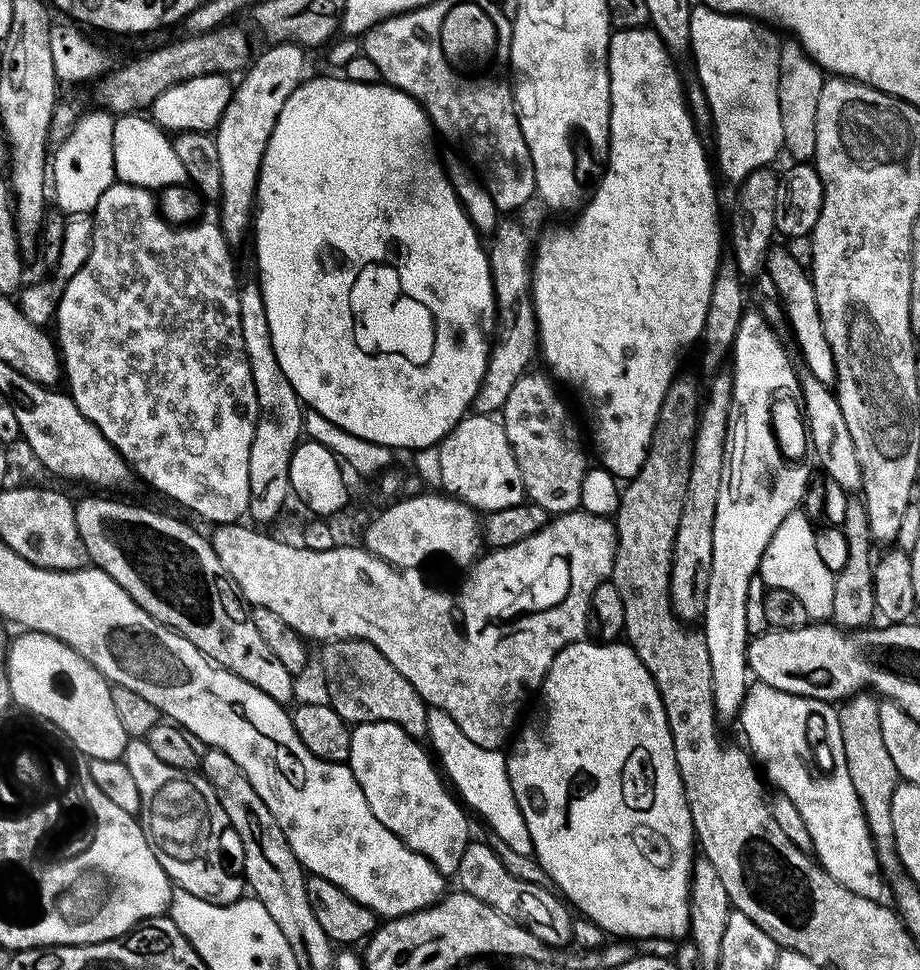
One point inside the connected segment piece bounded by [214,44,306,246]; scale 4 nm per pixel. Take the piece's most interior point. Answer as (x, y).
(242, 134)

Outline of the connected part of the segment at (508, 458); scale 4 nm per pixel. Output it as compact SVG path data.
M471 413L456 424L437 445L440 454L441 489L457 500L487 514L506 506L525 503L522 475L514 450L506 437L503 421L493 415Z

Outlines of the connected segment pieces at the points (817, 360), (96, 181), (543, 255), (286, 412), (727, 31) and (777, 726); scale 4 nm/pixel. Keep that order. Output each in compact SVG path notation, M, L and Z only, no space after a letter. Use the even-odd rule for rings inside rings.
M773 247L767 254L766 272L776 287L775 295L784 307L785 318L788 320L791 339L796 339L800 356L804 359L806 370L818 378L819 382L832 386L836 383L836 367L834 354L830 350L830 342L826 342L826 330L822 326L820 307L816 291L812 285L812 277L784 248Z
M96 108L92 114L81 115L72 132L57 145L50 172L54 182L55 204L65 215L87 214L95 211L99 198L115 183L113 166L113 122L115 117L105 109Z
M651 27L622 28L613 31L608 43L608 69L610 70L610 130L608 131L608 169L596 188L596 193L587 197L586 203L579 209L576 221L569 228L560 228L557 232L548 232L534 248L530 261L532 265L532 309L536 311L536 335L538 337L538 356L544 359L543 367L561 385L569 384L574 391L580 392L584 399L584 408L588 411L588 420L592 423L592 440L596 443L596 452L600 455L602 468L617 481L627 482L638 474L648 453L648 443L652 441L658 410L666 390L677 375L676 363L680 360L684 348L699 341L704 334L706 310L710 306L710 290L714 286L716 272L720 269L720 212L716 209L716 188L712 185L714 168L710 156L704 153L704 144L700 141L698 125L688 111L685 81L680 81L680 72L672 65L673 53L662 42L662 38Z
M241 283L239 290L238 314L242 318L242 340L246 342L250 374L254 378L260 411L254 426L254 439L250 441L250 502L247 515L253 516L257 525L264 526L290 500L290 458L305 435L306 408L300 403L294 386L290 386L290 378L282 374L282 366L278 366L278 354L274 354L274 342L270 342L270 322L266 322L266 302L262 298L259 283Z
M702 2L690 14L690 56L696 59L696 78L708 99L710 129L716 135L714 160L719 175L728 180L743 182L752 171L769 167L784 147L778 114L780 44L775 34L751 16L714 12Z
M756 682L751 685L746 694L745 700L748 701L748 708L740 707L740 715L738 717L739 727L742 729L743 739L746 740L752 736L752 720L748 720L748 712L760 712L760 736L756 736L756 749L751 751L751 755L768 771L768 776L777 784L779 791L787 795L794 806L798 808L798 813L801 814L802 820L806 824L806 828L810 832L810 838L813 839L811 851L814 853L815 859L818 861L821 868L825 868L829 874L834 877L842 886L846 886L846 890L854 890L854 894L862 894L862 898L870 898L871 900L883 901L886 896L886 877L880 871L880 863L876 857L876 847L872 844L872 835L868 829L868 823L864 817L862 806L858 802L858 794L854 790L854 782L850 782L850 770L846 770L846 754L842 750L842 730L838 726L838 711L827 700L811 700L805 696L795 696L794 694L784 693L784 704L800 704L800 716L788 716L788 720L784 720L784 716L772 716L772 704L780 704L780 693L782 690L772 692L774 686L766 686L765 684Z

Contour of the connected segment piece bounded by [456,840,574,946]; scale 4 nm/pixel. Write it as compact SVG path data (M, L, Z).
M474 840L468 844L462 854L462 861L459 862L456 878L457 881L460 880L459 885L463 891L473 894L480 901L496 908L502 915L528 928L542 943L557 946L556 944L569 943L572 940L574 920L573 917L568 917L569 909L565 901L555 891L514 878L505 870L487 843Z

